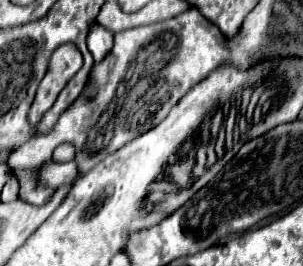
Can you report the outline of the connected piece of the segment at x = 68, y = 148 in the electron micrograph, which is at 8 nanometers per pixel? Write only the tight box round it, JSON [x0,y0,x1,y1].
[52,143,75,162]

